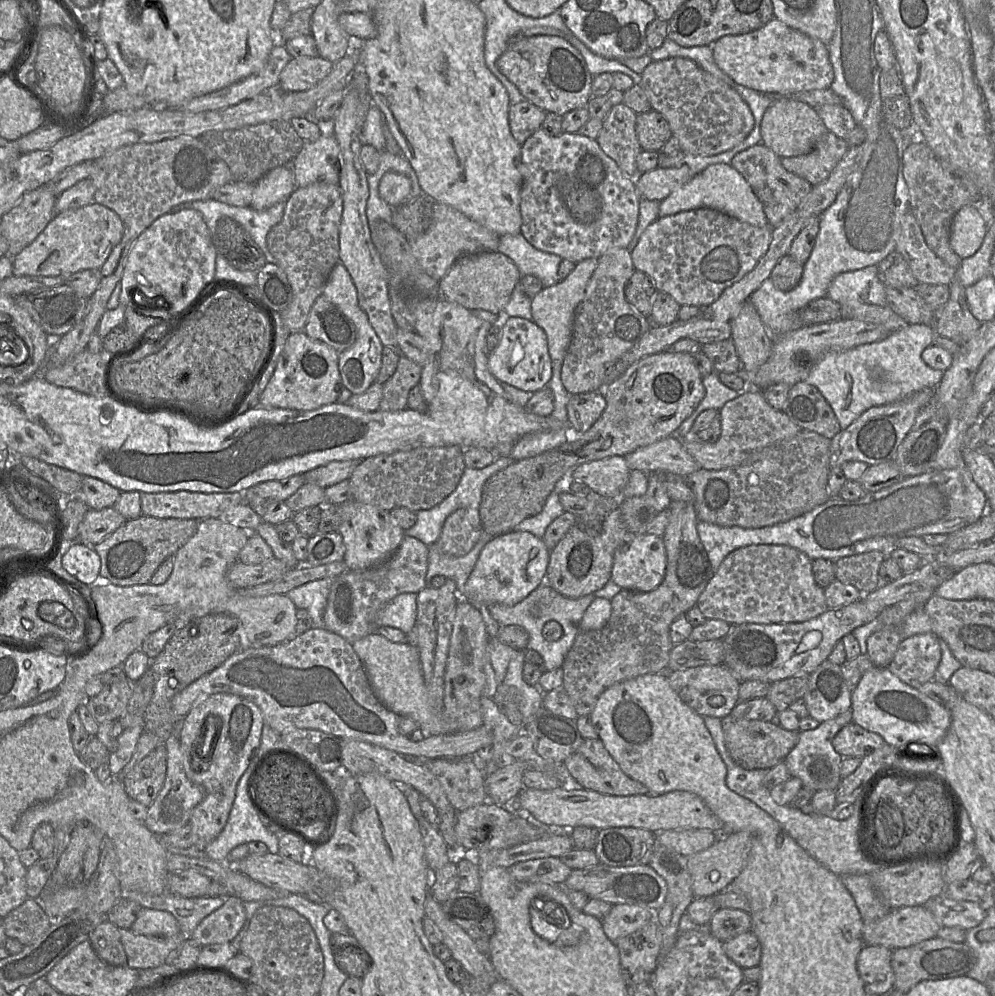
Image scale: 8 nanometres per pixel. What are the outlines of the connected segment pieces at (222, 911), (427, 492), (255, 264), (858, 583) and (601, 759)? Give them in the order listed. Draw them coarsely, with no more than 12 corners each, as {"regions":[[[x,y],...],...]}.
{"regions":[[[228,896],[191,938],[201,947],[232,942],[241,930],[244,902]],[[458,446],[363,459],[352,499],[429,510],[457,487]],[[218,221],[211,240],[239,271],[258,272],[267,263],[240,224]],[[870,551],[834,561],[835,577],[863,594],[880,585],[888,553]],[[599,738],[583,739],[565,761],[583,789],[649,794],[622,771]]]}

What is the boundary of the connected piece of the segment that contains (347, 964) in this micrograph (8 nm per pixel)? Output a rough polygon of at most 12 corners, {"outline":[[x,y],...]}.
{"outline":[[332,933],[335,963],[348,976],[363,978],[369,954],[350,933]]}

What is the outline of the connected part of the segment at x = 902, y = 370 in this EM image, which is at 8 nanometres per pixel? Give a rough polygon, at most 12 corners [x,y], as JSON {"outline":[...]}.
{"outline":[[932,325],[829,351],[804,382],[844,430],[872,407],[935,389]]}

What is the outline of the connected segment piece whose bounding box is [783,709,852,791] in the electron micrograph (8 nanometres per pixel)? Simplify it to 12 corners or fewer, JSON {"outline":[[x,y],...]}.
{"outline":[[852,710],[799,732],[785,757],[792,777],[815,791],[836,790],[843,757],[832,740]]}

